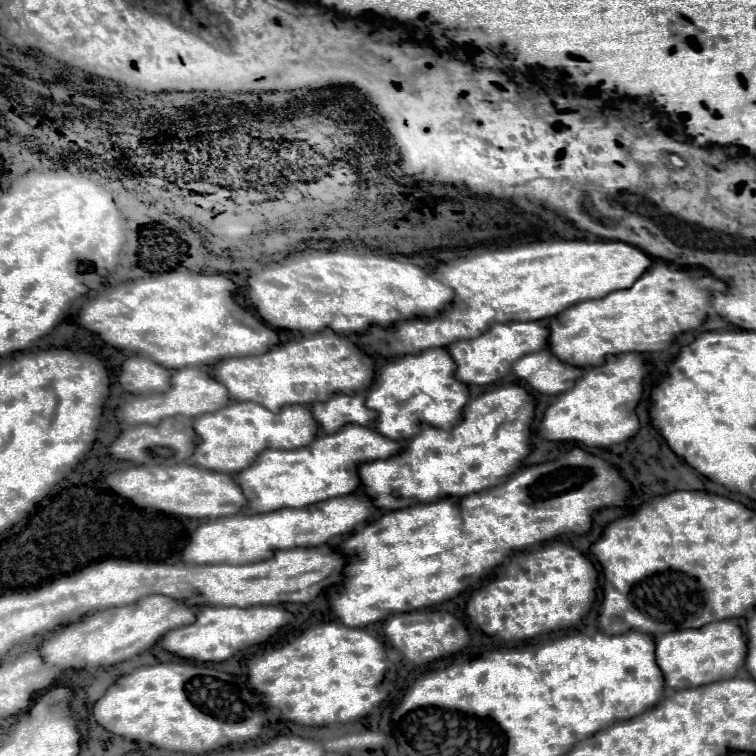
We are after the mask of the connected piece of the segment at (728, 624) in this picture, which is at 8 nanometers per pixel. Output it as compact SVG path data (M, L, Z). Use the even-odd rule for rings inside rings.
M734 620L710 622L696 630L678 630L656 640L656 662L670 688L696 688L722 678L734 678L738 668L744 666L744 658L746 638Z

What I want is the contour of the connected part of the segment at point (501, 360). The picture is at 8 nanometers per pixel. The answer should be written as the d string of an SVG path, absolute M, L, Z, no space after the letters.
M506 322L506 324L494 324L494 328L490 328L478 338L458 340L450 344L448 352L458 366L456 378L460 382L484 386L508 376L512 362L516 362L524 354L532 354L548 348L548 336L550 336L550 330L544 322Z

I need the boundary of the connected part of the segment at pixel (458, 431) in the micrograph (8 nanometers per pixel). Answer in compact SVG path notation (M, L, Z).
M517 382L494 385L490 392L466 404L462 422L452 430L422 424L420 434L406 442L404 452L364 464L360 468L364 492L376 508L386 512L448 496L466 496L506 482L532 452L530 424L536 404L538 400Z

